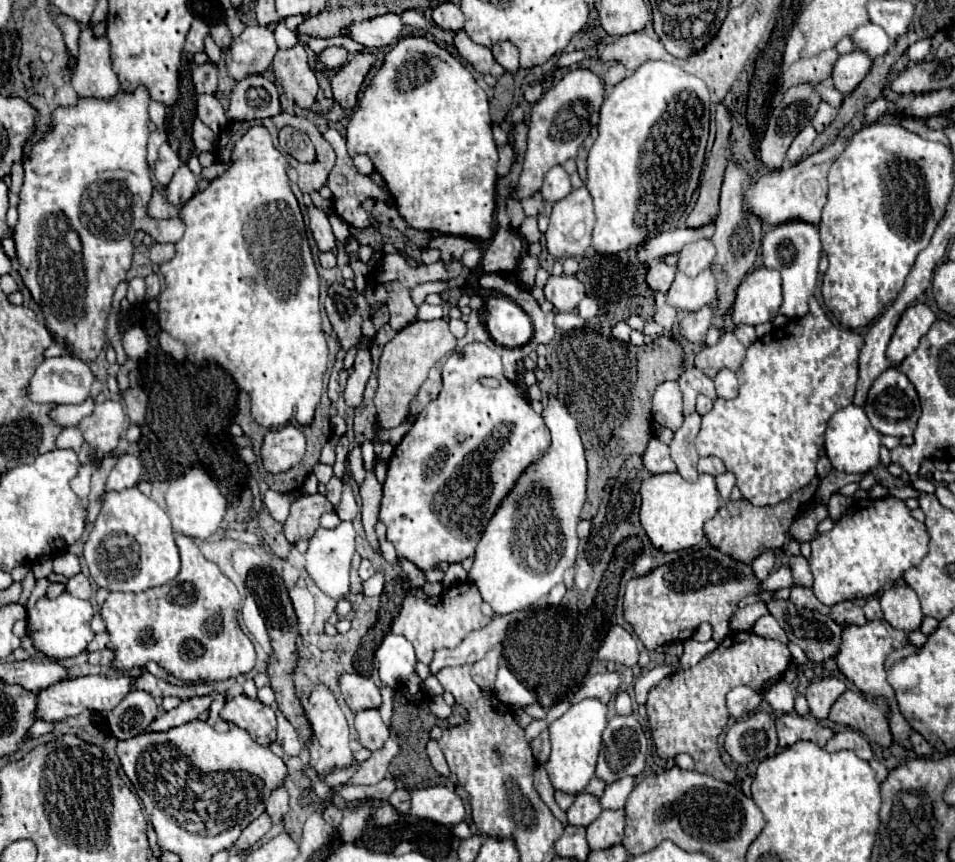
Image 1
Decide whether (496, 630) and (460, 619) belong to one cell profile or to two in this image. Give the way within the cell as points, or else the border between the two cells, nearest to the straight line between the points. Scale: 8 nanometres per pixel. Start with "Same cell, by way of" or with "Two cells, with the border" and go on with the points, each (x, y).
Two cells, with the border (429, 664), (438, 650), (458, 647), (473, 631), (487, 627), (492, 617)

